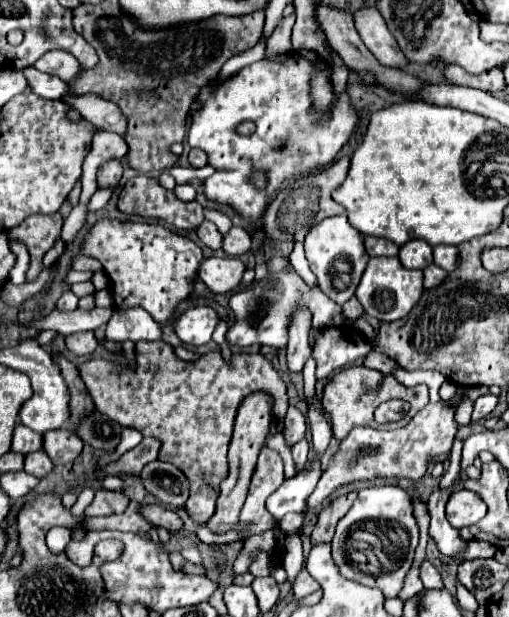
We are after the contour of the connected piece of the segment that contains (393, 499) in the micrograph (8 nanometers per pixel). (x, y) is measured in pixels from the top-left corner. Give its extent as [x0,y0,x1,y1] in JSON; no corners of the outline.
[332,485,418,599]

